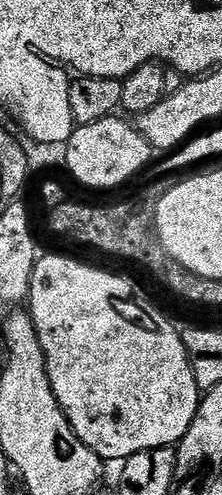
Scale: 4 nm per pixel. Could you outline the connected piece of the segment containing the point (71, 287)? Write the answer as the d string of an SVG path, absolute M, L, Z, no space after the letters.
M60 254L37 257L26 299L46 356L54 396L78 440L105 463L123 463L138 452L175 447L200 407L202 392L194 380L177 323L172 323L134 283L120 274L87 266Z

